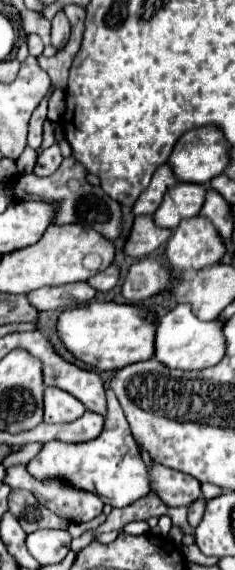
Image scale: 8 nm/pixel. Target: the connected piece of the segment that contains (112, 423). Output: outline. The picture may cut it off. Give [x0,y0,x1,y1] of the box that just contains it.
[27,390,151,508]

